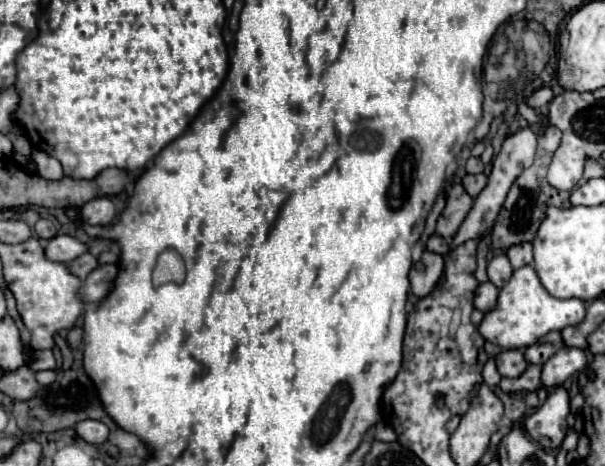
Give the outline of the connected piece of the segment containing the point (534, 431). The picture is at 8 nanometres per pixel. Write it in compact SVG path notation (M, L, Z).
M557 387L547 401L525 419L523 427L529 437L541 443L545 449L557 449L567 435L569 395L563 387Z

